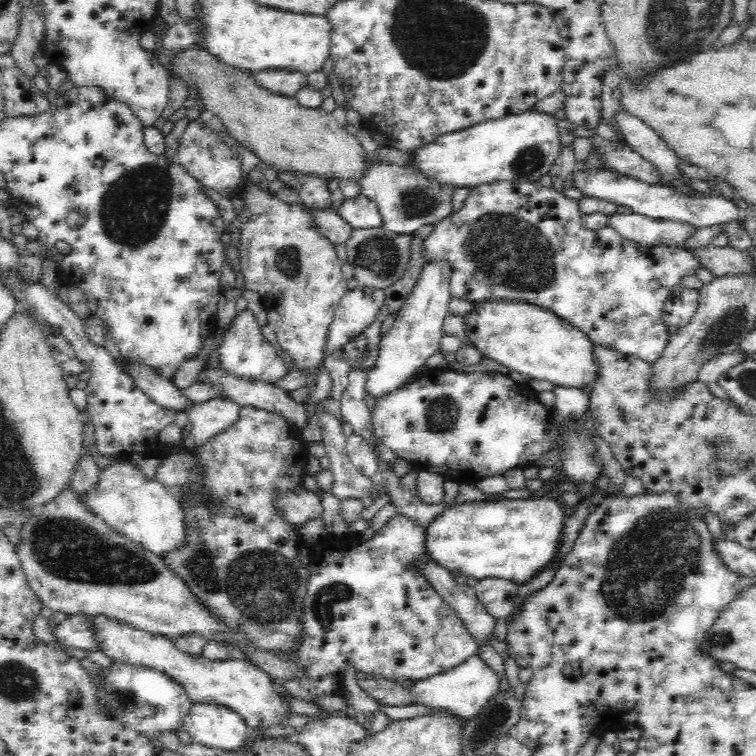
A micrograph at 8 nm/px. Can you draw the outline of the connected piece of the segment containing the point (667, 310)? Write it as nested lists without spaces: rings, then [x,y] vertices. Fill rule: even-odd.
[[[676,285],[662,308],[662,318],[666,326],[686,326],[699,307],[699,290]]]

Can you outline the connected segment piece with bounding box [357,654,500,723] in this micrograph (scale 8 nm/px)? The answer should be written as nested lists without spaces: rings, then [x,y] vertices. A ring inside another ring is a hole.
[[[476,654],[467,658],[456,668],[448,670],[444,674],[438,674],[432,678],[426,678],[422,681],[414,681],[410,688],[405,688],[401,683],[394,683],[384,678],[367,678],[363,674],[358,674],[358,684],[379,703],[386,706],[412,706],[412,704],[423,704],[424,706],[433,706],[434,708],[443,708],[454,717],[458,717],[464,722],[472,720],[478,716],[494,696],[500,691],[500,676],[492,670]]]

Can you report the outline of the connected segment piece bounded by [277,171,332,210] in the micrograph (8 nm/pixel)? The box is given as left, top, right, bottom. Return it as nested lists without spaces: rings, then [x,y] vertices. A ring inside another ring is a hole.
[[[286,171],[277,172],[277,178],[283,181],[285,186],[296,188],[301,202],[307,208],[316,210],[331,208],[332,196],[326,179]]]

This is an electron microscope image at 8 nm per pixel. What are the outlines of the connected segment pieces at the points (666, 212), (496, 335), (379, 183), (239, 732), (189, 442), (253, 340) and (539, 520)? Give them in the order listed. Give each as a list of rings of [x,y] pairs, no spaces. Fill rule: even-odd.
[[[606,169],[574,170],[572,176],[573,187],[584,196],[607,200],[615,205],[628,206],[628,208],[632,208],[632,212],[648,218],[690,224],[696,229],[714,226],[714,224],[726,224],[726,222],[736,220],[738,214],[741,214],[738,206],[732,200],[726,200],[722,195],[714,197],[686,195],[686,193],[674,191],[670,186],[666,187],[665,184],[653,185]]]
[[[510,299],[477,302],[463,317],[464,330],[483,356],[509,370],[526,374],[534,380],[548,380],[554,386],[584,388],[593,386],[601,377],[601,366],[595,355],[595,344],[567,320],[536,305]]]
[[[373,164],[361,180],[360,189],[361,195],[376,201],[382,217],[381,226],[396,234],[412,235],[420,226],[439,223],[454,212],[452,197],[456,187],[427,176],[415,165]]]
[[[193,703],[183,718],[183,729],[193,742],[220,750],[235,750],[250,733],[238,713],[210,703]]]
[[[213,399],[190,408],[189,423],[192,425],[190,435],[182,443],[186,451],[201,447],[210,439],[221,434],[238,422],[241,407],[227,399]]]
[[[248,310],[235,313],[229,329],[223,333],[218,349],[220,369],[246,381],[262,381],[272,383],[280,380],[288,371],[284,360],[278,355],[278,350],[262,335],[260,324],[255,314]]]
[[[534,495],[527,499],[500,499],[499,501],[474,501],[450,505],[440,516],[432,521],[432,526],[425,528],[427,553],[437,564],[450,572],[459,571],[464,578],[504,579],[517,585],[527,583],[540,571],[555,561],[559,546],[564,538],[566,519],[571,515],[558,497]]]

